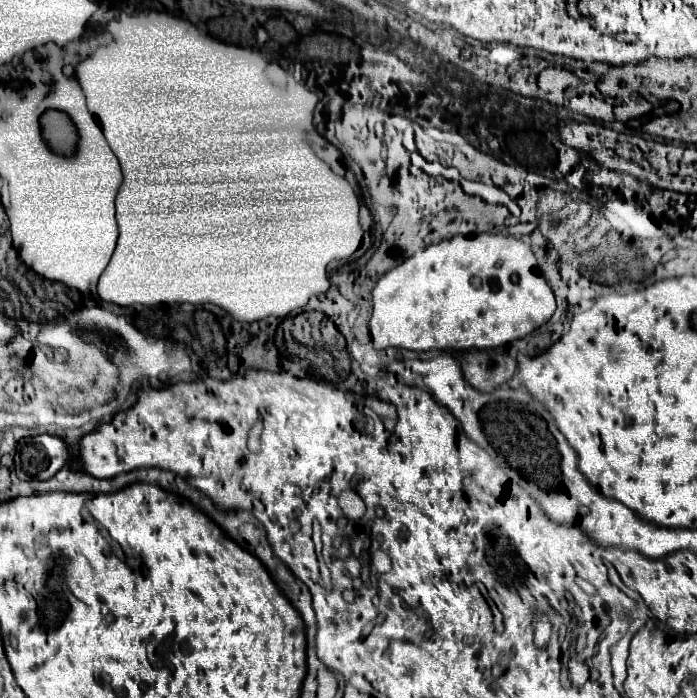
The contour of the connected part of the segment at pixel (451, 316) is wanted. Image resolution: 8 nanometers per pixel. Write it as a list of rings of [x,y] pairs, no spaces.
[[[488,232],[472,236],[472,238],[458,234],[458,236],[452,236],[450,240],[442,240],[442,242],[432,244],[424,250],[418,250],[414,256],[406,258],[402,264],[388,270],[378,280],[378,284],[372,290],[372,302],[374,302],[374,310],[372,310],[372,320],[370,320],[370,334],[372,334],[372,342],[374,342],[376,350],[384,350],[384,348],[406,348],[406,350],[434,350],[434,348],[436,350],[466,350],[466,348],[486,350],[486,348],[496,348],[496,346],[502,346],[502,344],[508,344],[512,340],[528,336],[530,332],[540,328],[544,322],[548,322],[556,310],[556,300],[554,300],[552,288],[548,286],[548,282],[540,274],[536,256],[530,250],[530,246],[514,236],[488,234]]]

